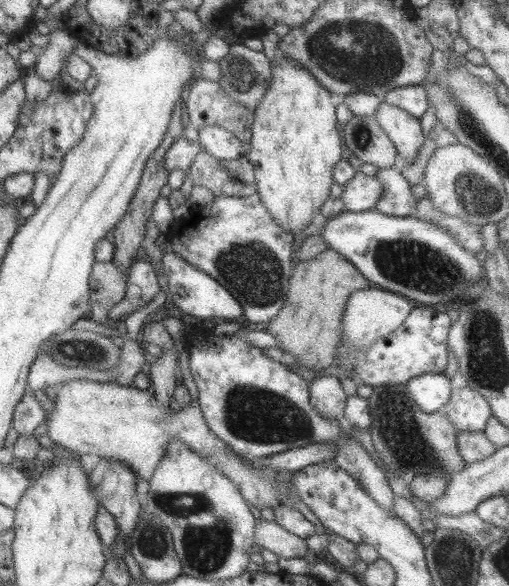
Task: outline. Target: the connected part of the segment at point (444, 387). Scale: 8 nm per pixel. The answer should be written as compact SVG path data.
M443 372L412 376L406 385L410 399L426 413L441 412L451 395L450 380Z

